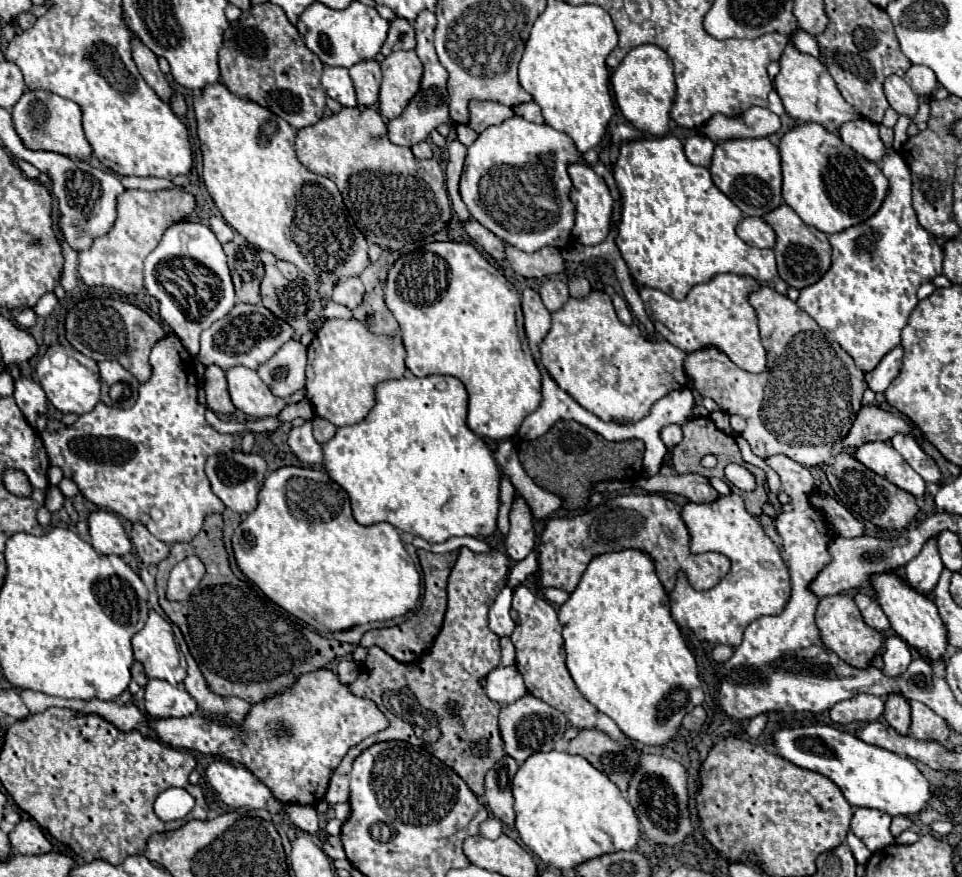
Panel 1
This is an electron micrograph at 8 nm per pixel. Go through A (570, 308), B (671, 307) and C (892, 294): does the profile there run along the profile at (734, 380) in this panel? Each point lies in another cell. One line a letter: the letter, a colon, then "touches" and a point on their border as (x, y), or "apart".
A: touches (683, 366)
B: touches (759, 334)
C: touches (829, 337)

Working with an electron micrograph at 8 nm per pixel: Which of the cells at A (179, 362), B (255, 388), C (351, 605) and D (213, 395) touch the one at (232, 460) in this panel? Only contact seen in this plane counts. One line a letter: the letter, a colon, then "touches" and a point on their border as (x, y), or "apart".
A: touches (208, 477)
B: apart
C: touches (257, 496)
D: apart

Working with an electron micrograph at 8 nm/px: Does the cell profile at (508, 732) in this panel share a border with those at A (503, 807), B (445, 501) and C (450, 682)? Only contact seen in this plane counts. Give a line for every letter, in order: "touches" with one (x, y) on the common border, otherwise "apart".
A: touches (513, 759)
B: apart
C: touches (500, 732)

